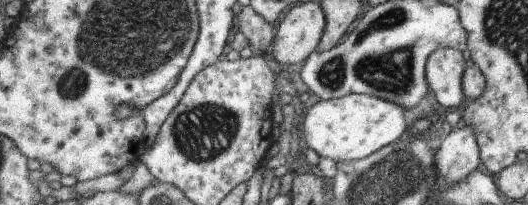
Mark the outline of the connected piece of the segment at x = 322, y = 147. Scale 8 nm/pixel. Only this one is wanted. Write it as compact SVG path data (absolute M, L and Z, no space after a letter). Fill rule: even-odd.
M351 94L339 100L314 100L308 105L305 139L325 159L335 163L355 161L397 142L407 129L405 108L379 96Z

